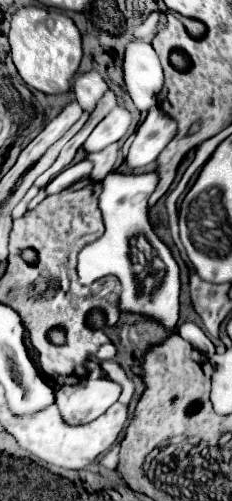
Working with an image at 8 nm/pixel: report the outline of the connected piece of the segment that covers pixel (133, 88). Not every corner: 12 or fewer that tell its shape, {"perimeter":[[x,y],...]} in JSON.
{"perimeter":[[150,43],[124,53],[124,83],[138,111],[158,104],[162,67]]}

